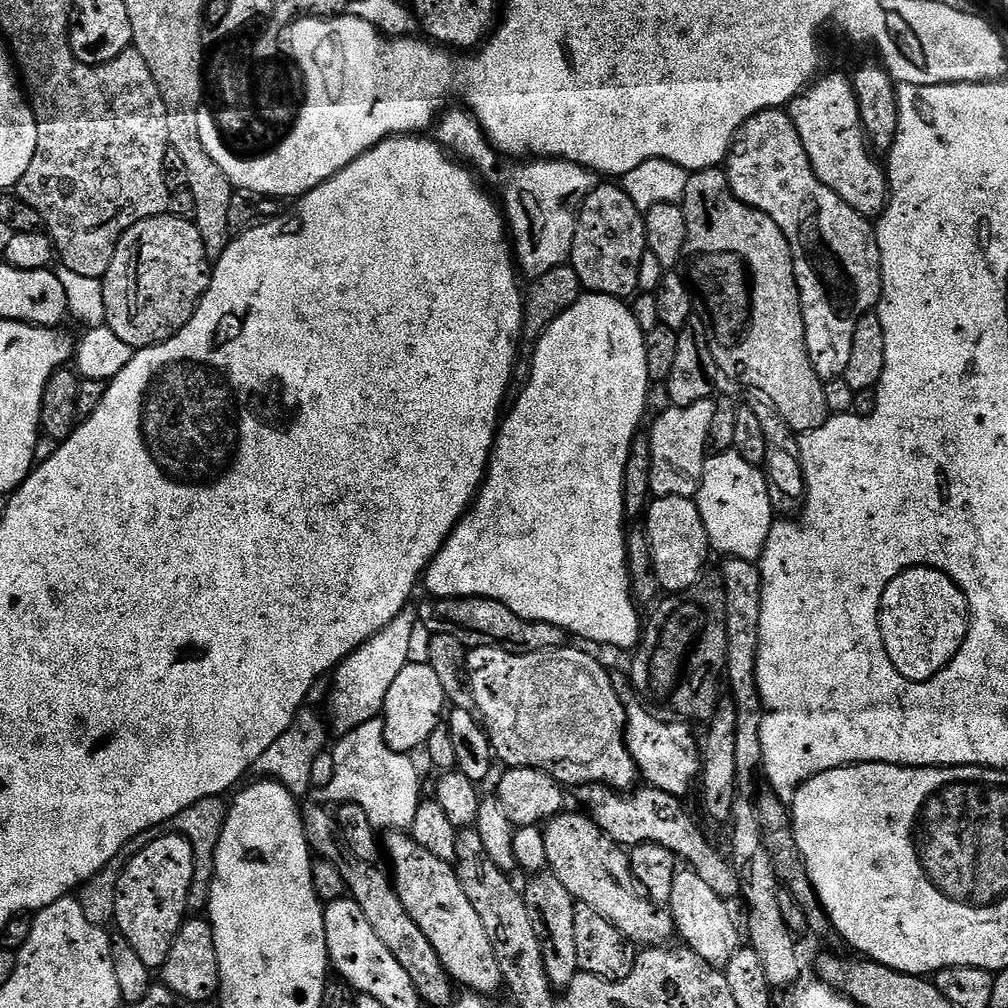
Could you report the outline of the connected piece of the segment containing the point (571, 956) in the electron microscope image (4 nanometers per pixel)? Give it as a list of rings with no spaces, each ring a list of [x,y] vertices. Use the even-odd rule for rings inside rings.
[[[544,870],[533,875],[528,885],[523,885],[522,895],[526,902],[526,910],[530,913],[530,922],[534,925],[534,934],[538,934],[538,946],[542,946],[542,962],[546,966],[546,974],[553,989],[563,990],[574,982],[578,966],[578,946],[574,942],[574,910],[576,901],[570,890],[558,882],[551,872]]]

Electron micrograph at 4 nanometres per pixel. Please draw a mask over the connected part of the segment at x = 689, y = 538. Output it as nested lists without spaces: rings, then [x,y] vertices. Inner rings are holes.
[[[658,496],[646,509],[646,531],[652,551],[652,569],[661,589],[671,594],[681,592],[700,581],[705,575],[704,563],[710,557],[710,545],[706,526],[702,526],[702,514],[691,496]]]

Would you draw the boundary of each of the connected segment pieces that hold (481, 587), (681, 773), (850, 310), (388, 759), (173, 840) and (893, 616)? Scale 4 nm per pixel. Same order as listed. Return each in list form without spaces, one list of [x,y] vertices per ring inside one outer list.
[[[584,294],[574,302],[574,306],[570,306],[570,310],[556,316],[552,325],[535,341],[536,352],[531,353],[530,382],[524,387],[524,392],[515,397],[513,404],[516,405],[513,406],[512,413],[509,416],[507,413],[499,425],[492,456],[488,460],[488,471],[484,473],[480,491],[477,492],[471,508],[456,523],[452,535],[441,546],[440,552],[430,561],[423,574],[422,588],[429,592],[429,597],[437,600],[458,600],[466,596],[477,596],[497,600],[522,618],[550,622],[573,637],[581,636],[584,640],[609,644],[612,648],[635,649],[639,645],[642,639],[642,616],[640,620],[641,609],[632,599],[632,587],[628,585],[628,542],[622,478],[626,474],[626,462],[632,449],[632,441],[641,431],[640,419],[643,418],[644,407],[648,404],[650,381],[646,370],[645,335],[638,326],[631,307],[625,301],[615,300],[612,296]]]
[[[613,675],[612,685],[624,704],[626,714],[624,741],[634,758],[637,773],[643,779],[645,776],[648,779],[645,781],[651,787],[666,790],[666,794],[674,794],[681,798],[687,797],[687,792],[691,790],[692,784],[694,788],[694,781],[700,774],[700,746],[697,737],[692,737],[692,732],[688,729],[691,727],[684,722],[671,724],[668,720],[659,720],[651,712],[653,709],[638,699],[627,675]]]
[[[779,108],[754,114],[738,129],[728,151],[726,171],[733,194],[774,218],[778,230],[786,234],[794,258],[810,362],[821,380],[841,379],[850,363],[850,350],[844,346],[840,352],[824,356],[824,340],[852,340],[858,322],[882,299],[882,258],[873,221],[858,210],[850,210],[814,174],[794,122],[787,111]]]
[[[377,718],[362,722],[354,730],[339,737],[336,748],[331,749],[334,758],[334,778],[325,788],[317,788],[314,800],[317,804],[339,806],[353,804],[362,806],[370,822],[378,830],[408,830],[418,814],[422,799],[420,772],[413,757],[407,752],[395,752],[386,746],[384,721]]]
[[[172,830],[157,841],[151,842],[141,853],[124,867],[117,882],[117,912],[114,921],[119,935],[134,946],[138,958],[153,970],[163,969],[170,958],[170,946],[184,925],[192,890],[196,859],[192,843]]]
[[[930,567],[908,568],[890,582],[889,590],[882,594],[882,632],[896,662],[896,668],[912,680],[928,681],[940,673],[960,650],[960,642],[968,636],[974,620],[974,608],[964,604],[964,598],[956,592],[954,582],[940,569]]]

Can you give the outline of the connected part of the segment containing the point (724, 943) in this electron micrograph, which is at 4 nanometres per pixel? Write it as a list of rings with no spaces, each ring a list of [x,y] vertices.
[[[690,870],[677,871],[674,878],[674,891],[670,893],[667,907],[676,921],[676,930],[687,947],[698,954],[698,958],[706,958],[706,962],[723,966],[730,962],[730,958],[742,946],[742,932],[736,929],[736,920],[732,917],[729,905],[698,874]]]

